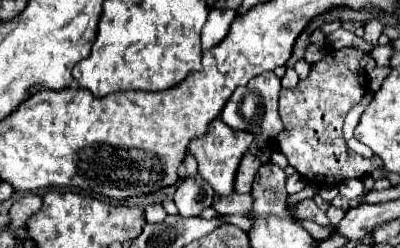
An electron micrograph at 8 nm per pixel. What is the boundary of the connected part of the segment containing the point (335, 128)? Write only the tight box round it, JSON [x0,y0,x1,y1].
[277,48,383,186]

